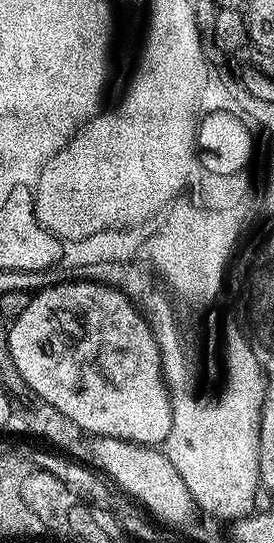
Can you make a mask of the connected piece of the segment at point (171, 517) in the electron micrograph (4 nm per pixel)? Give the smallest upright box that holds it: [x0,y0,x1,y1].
[95,437,188,527]

